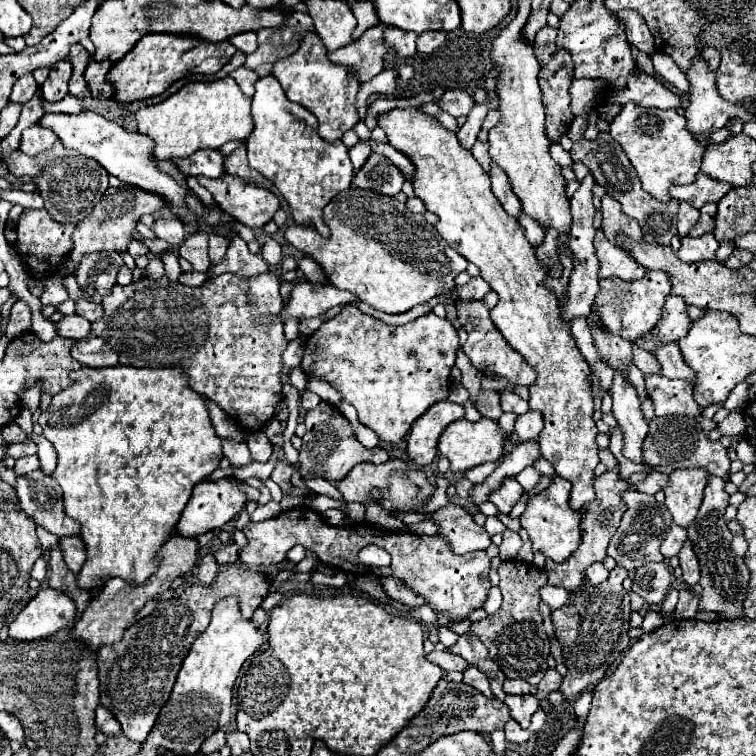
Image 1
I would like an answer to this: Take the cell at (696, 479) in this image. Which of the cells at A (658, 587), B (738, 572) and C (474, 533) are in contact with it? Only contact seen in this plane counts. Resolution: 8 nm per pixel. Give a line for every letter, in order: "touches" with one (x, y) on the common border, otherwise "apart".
A: apart
B: touches (701, 502)
C: apart

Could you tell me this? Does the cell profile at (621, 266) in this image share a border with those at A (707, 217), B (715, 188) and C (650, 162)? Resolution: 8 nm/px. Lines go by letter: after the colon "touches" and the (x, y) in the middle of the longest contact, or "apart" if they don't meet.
A: apart
B: apart
C: apart

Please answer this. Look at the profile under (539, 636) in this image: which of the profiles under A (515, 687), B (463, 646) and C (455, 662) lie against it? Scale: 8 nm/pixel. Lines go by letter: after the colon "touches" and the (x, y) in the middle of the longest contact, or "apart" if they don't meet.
A: touches (520, 678)
B: touches (488, 653)
C: apart

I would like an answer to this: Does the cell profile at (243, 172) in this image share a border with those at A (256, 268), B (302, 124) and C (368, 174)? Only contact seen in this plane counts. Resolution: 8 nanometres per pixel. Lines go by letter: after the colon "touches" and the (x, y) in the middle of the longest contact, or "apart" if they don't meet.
A: apart
B: touches (249, 165)
C: apart

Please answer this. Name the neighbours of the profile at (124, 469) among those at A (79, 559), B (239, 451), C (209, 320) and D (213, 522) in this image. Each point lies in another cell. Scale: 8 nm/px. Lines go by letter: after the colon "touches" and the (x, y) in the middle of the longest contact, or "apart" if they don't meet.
A: touches (86, 553)
B: touches (221, 449)
C: touches (152, 368)
D: touches (186, 504)

